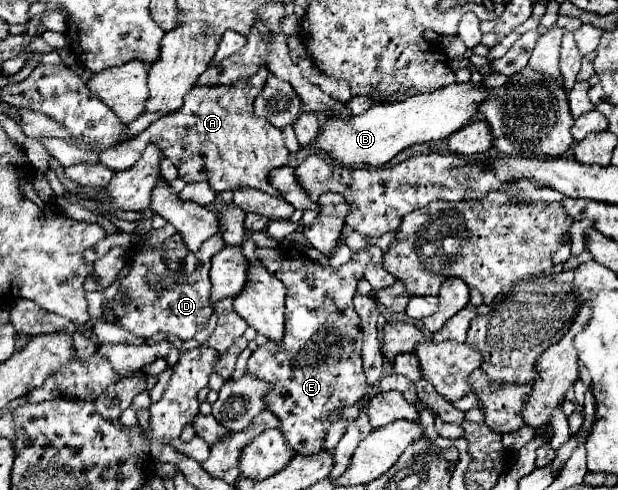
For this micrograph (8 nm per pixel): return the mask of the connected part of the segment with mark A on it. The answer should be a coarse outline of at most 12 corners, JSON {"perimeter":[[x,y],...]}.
{"perimeter":[[269,74],[194,87],[126,147],[160,139],[186,183],[282,197],[290,151],[254,115]]}

